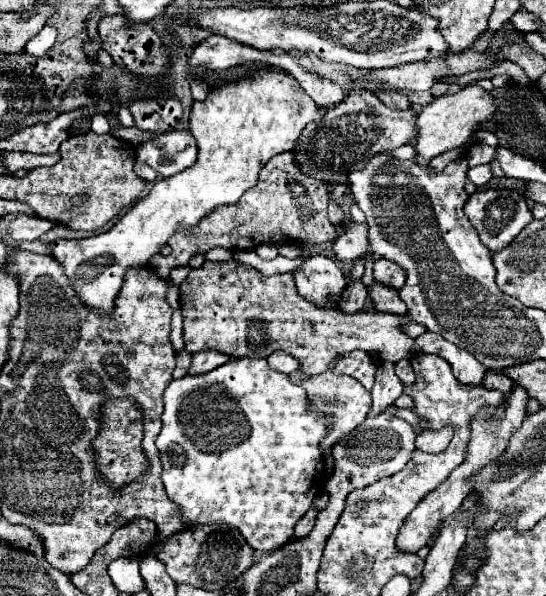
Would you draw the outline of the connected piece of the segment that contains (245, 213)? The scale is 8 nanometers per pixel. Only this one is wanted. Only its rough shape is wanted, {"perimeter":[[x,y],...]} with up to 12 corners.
{"perimeter":[[295,152],[149,264],[161,278],[217,246],[333,242],[327,184]]}

